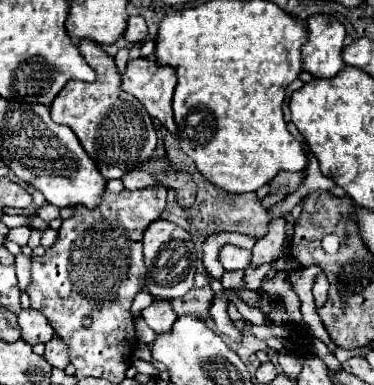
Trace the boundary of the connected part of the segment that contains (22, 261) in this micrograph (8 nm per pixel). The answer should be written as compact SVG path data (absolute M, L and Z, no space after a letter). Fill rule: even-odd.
M18 253L16 255L16 273L18 273L18 283L20 283L20 289L24 291L30 283L30 257Z

